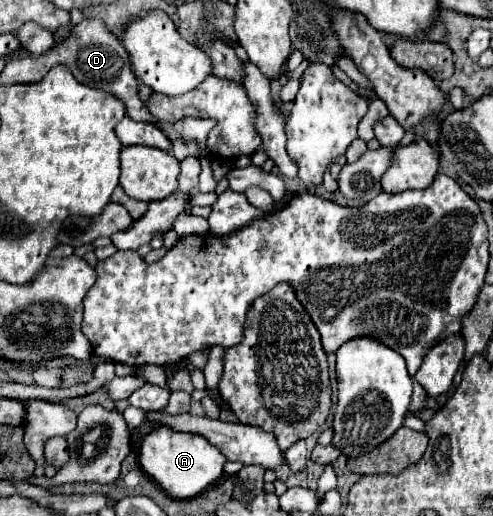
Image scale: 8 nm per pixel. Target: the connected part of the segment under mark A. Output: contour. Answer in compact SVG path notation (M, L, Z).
M169 427L153 429L141 443L139 463L147 475L151 475L173 499L191 499L203 493L211 483L223 475L223 453L201 435L177 433Z

